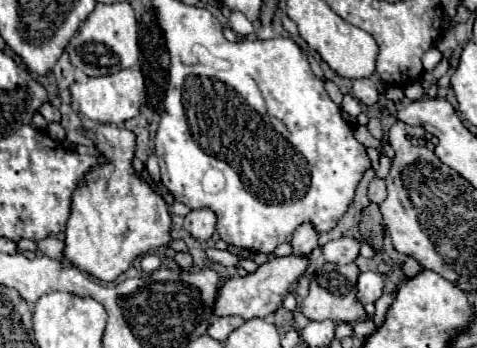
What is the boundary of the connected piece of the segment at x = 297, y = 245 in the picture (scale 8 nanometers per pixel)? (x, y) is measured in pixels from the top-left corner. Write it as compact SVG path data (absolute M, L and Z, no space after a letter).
M301 224L291 240L291 248L297 256L309 256L317 248L317 232L311 224Z

